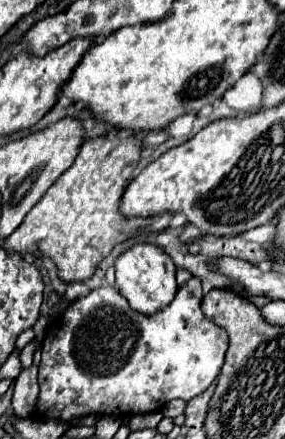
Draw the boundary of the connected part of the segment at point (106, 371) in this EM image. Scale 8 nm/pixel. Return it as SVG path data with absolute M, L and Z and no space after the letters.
M191 278L185 286L181 286L175 294L175 300L161 312L153 314L153 316L143 316L139 312L133 312L127 304L127 300L117 292L117 288L111 288L111 286L99 286L95 288L89 296L85 298L79 298L75 300L47 330L47 336L43 340L43 360L39 364L39 382L41 382L41 392L39 392L39 398L37 398L37 416L39 418L45 418L45 420L59 420L59 422L77 422L77 420L83 420L87 418L89 414L93 416L115 416L115 418L121 418L121 416L131 416L131 414L145 414L145 412L157 412L157 410L163 410L167 402L175 400L175 398L181 398L185 402L189 402L191 398L199 396L201 392L205 392L211 382L217 378L221 366L223 366L223 358L225 358L225 352L227 352L227 332L219 326L215 326L213 322L209 322L203 312L201 312L201 298L203 298L203 292L201 292L201 282L197 278Z

